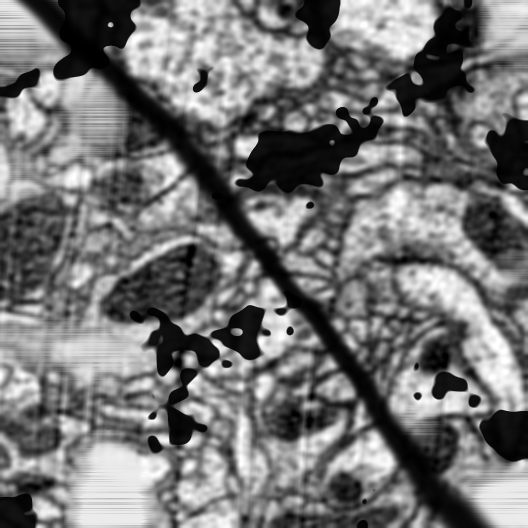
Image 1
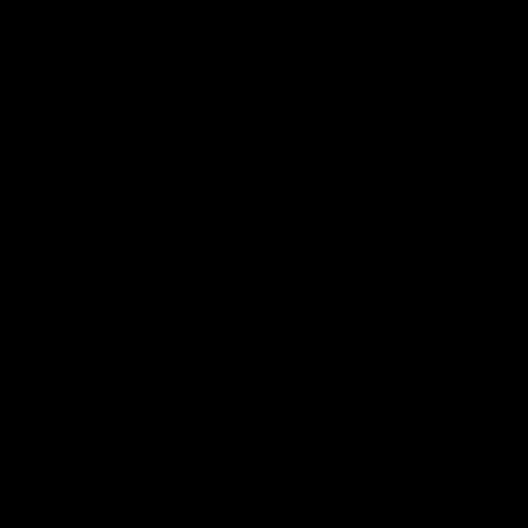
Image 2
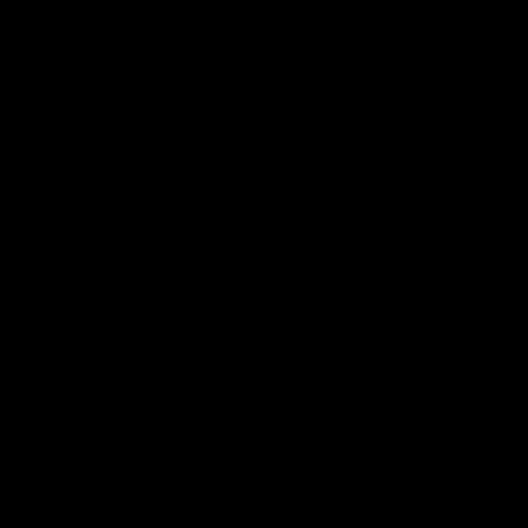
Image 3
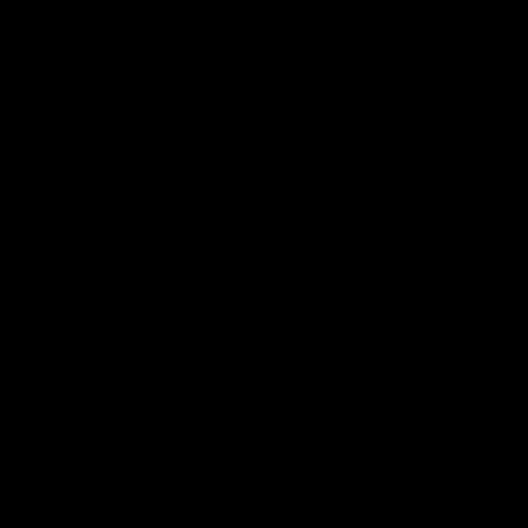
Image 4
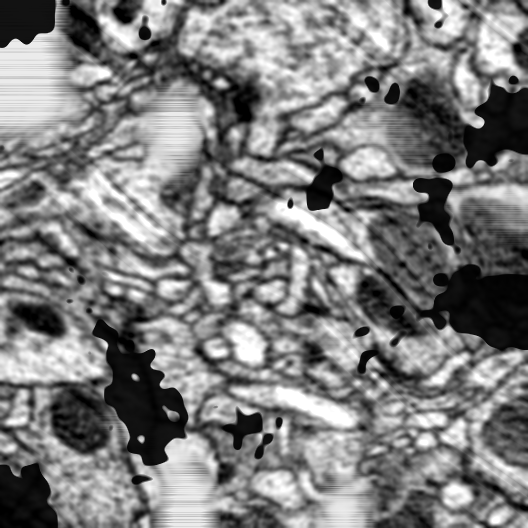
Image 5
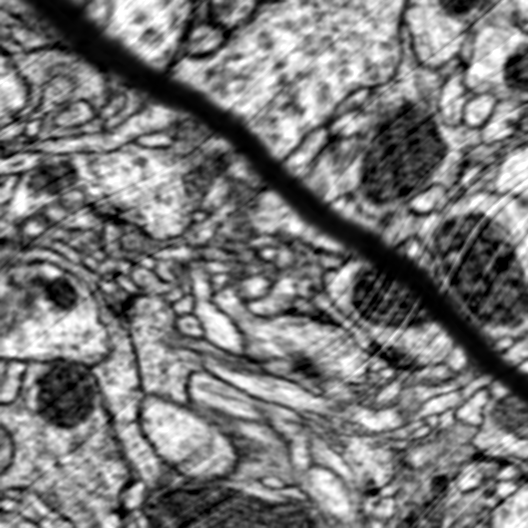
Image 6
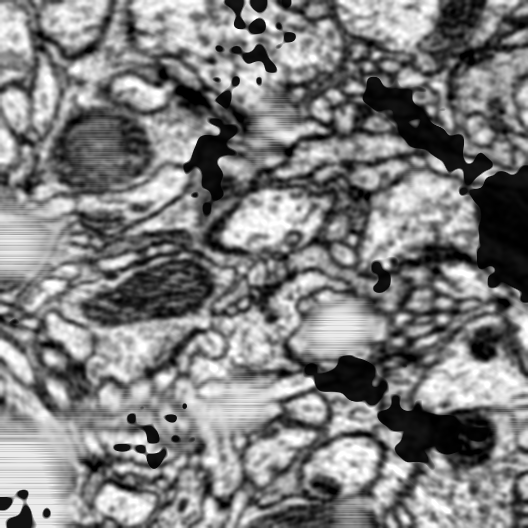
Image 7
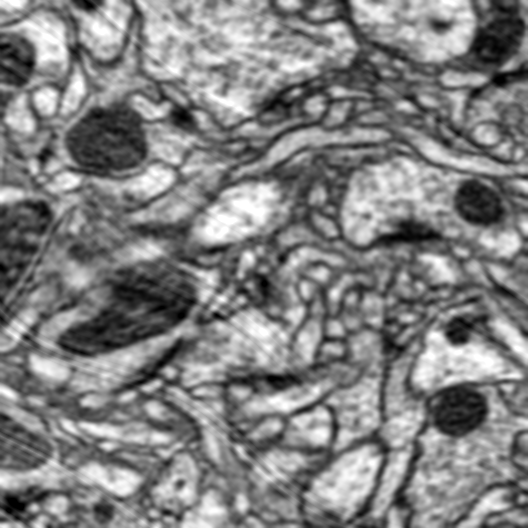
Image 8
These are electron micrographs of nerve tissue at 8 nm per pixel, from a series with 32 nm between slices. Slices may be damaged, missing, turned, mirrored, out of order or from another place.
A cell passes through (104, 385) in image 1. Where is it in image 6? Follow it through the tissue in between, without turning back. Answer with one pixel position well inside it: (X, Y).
(437, 372)

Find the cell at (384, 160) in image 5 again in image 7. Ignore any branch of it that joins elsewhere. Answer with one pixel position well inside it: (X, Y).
(112, 213)

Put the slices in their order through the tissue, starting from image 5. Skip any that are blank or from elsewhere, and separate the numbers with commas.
5, 6, 8, 7, 1

